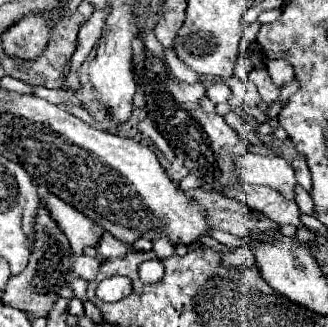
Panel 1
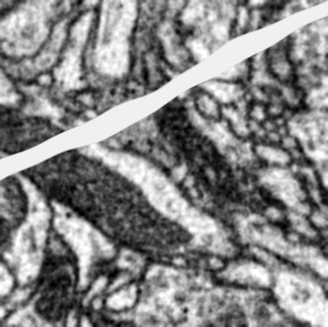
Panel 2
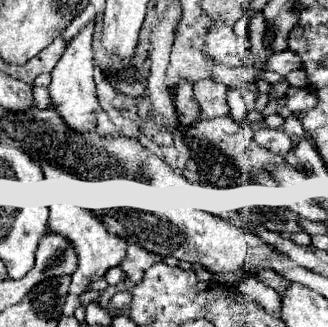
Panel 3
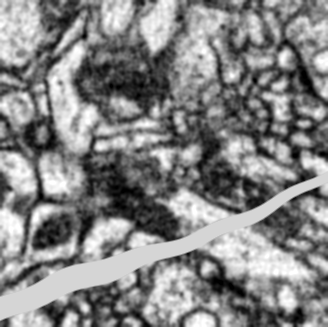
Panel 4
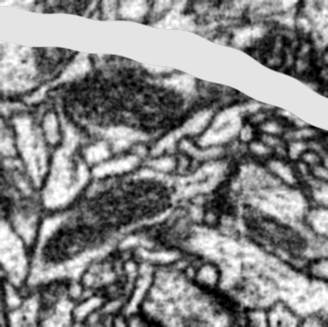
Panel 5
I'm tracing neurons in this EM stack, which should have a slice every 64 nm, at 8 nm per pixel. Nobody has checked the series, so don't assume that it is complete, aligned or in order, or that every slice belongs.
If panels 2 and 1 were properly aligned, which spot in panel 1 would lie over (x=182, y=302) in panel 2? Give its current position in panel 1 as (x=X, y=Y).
(x=177, y=291)

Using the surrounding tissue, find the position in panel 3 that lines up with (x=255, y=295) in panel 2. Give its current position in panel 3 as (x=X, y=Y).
(x=252, y=295)

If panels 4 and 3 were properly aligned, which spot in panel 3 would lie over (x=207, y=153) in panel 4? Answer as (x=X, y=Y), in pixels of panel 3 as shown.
(x=210, y=152)

